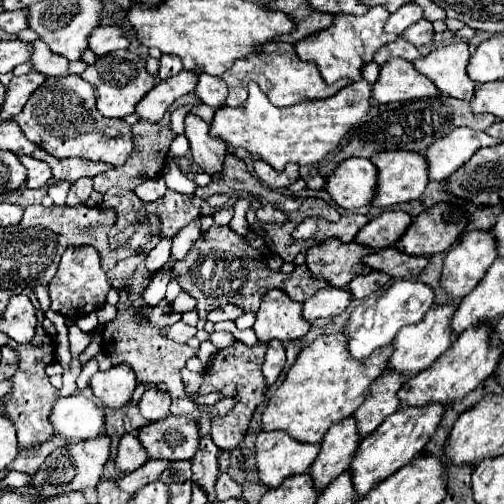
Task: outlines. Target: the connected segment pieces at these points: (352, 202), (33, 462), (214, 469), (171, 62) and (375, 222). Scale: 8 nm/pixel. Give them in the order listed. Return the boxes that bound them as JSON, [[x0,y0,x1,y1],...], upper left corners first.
[[326,159,378,211],[8,435,68,473],[192,435,220,501],[160,55,182,79],[354,211,412,247]]

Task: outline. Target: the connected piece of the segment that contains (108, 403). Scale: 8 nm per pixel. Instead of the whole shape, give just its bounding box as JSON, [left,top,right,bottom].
[90,365,136,409]

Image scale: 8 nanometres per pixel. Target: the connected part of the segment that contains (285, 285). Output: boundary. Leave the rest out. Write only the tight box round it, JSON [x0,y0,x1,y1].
[168,225,328,319]

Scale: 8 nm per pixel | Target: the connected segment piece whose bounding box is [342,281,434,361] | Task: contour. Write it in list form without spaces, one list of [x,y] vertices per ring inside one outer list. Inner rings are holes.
[[[394,281],[388,289],[364,299],[350,313],[350,317],[342,329],[342,333],[346,337],[346,349],[350,351],[350,355],[354,359],[358,359],[358,361],[366,359],[374,349],[388,345],[404,325],[422,321],[426,311],[432,307],[432,299],[434,299],[432,289],[420,281]]]

